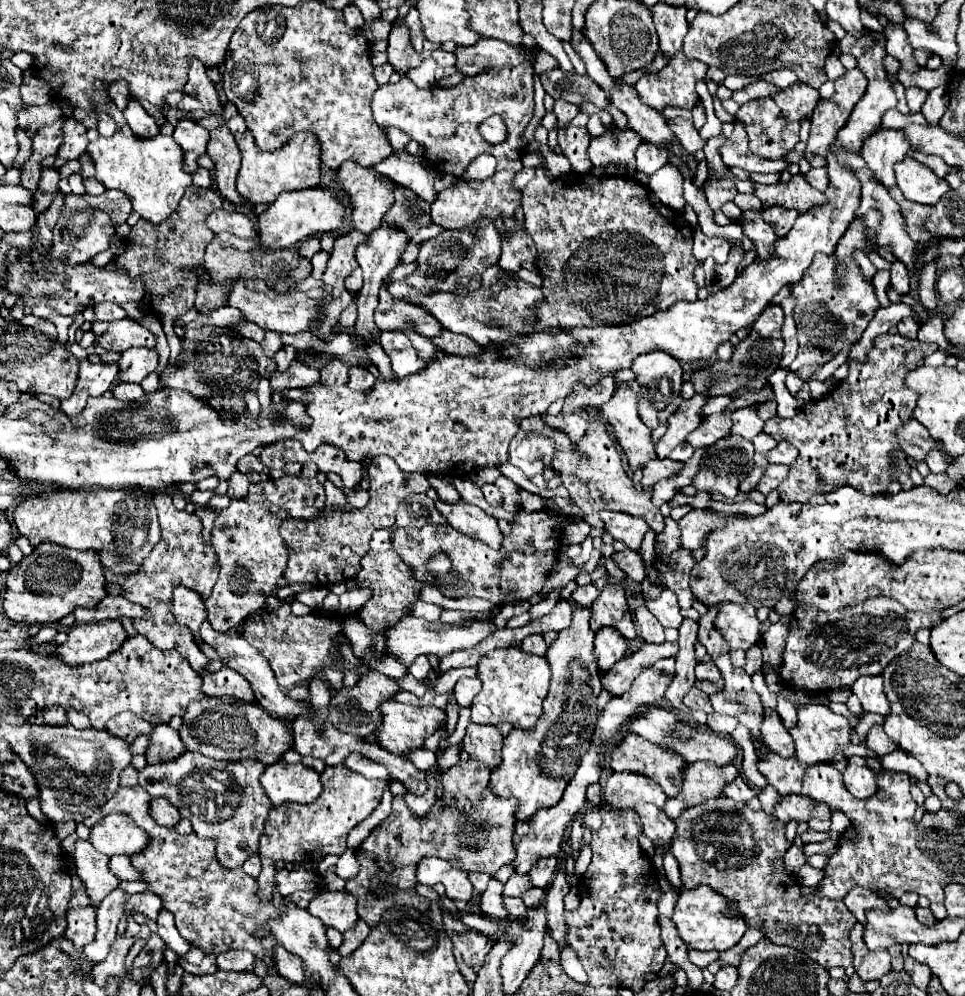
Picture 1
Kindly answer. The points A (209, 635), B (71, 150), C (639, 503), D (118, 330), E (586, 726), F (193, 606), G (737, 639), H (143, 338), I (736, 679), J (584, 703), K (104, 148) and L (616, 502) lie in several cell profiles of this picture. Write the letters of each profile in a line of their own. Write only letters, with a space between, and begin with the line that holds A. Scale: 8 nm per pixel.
A
B
C L
D H
E J
F
G
I
K

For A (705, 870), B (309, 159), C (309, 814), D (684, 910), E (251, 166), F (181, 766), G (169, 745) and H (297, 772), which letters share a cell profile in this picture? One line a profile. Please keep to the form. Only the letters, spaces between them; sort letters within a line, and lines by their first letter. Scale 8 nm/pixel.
A
B E
C
D
F
G
H

